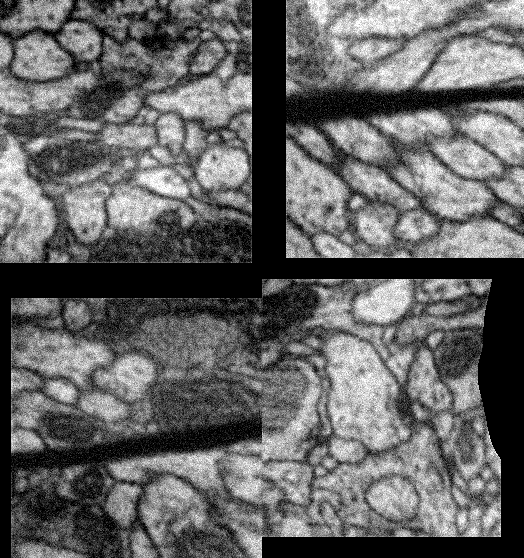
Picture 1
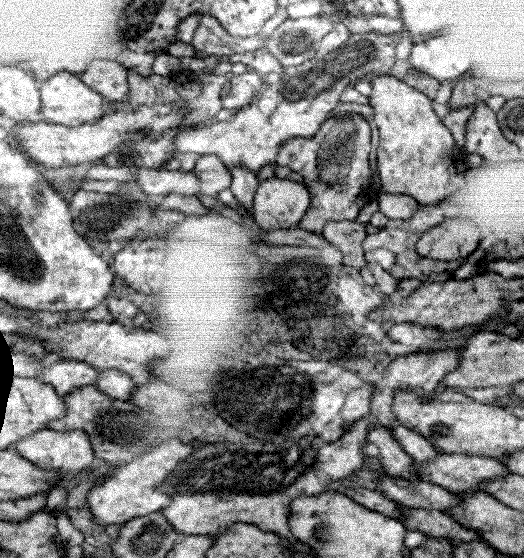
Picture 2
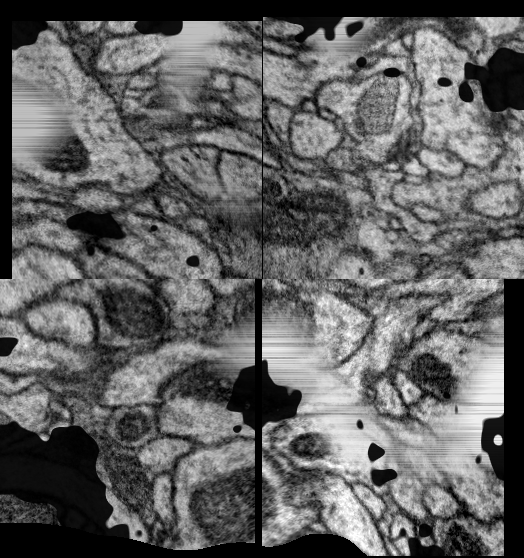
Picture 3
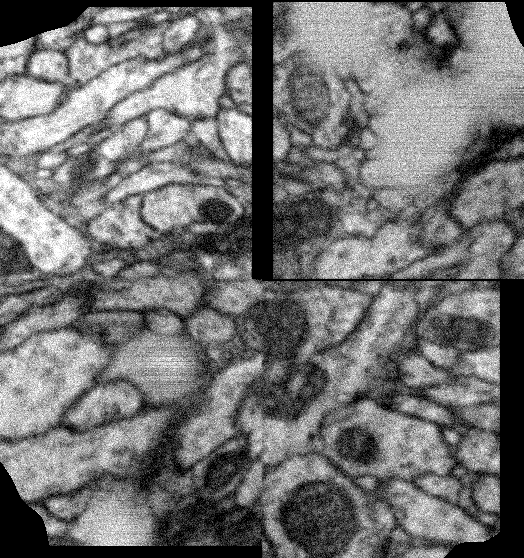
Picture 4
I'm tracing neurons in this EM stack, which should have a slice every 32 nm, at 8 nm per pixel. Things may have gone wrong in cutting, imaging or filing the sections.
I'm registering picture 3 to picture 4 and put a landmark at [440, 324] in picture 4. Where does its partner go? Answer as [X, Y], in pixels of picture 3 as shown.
[421, 363]

